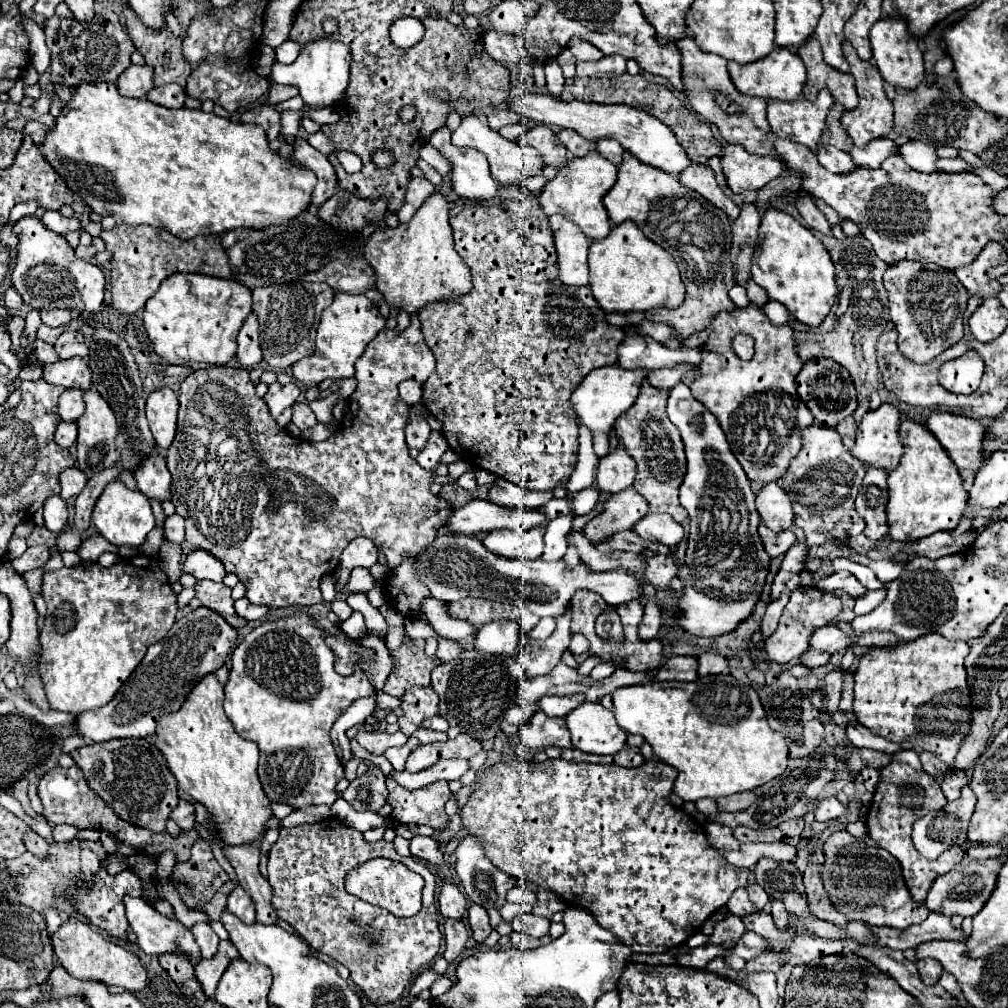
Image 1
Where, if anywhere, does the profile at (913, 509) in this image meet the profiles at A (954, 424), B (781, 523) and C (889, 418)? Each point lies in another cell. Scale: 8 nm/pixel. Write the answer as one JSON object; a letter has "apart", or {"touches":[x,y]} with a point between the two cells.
{"A":{"touches":[941,445]},"B":"apart","C":{"touches":[902,445]}}

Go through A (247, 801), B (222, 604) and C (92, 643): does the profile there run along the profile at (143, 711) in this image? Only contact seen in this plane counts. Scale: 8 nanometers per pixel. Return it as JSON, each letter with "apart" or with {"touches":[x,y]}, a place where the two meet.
{"A":{"touches":[181,705]},"B":{"touches":[220,615]},"C":{"touches":[130,674]}}

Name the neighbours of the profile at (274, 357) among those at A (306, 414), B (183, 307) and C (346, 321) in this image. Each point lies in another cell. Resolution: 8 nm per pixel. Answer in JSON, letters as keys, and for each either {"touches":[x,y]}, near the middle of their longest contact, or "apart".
{"A":"apart","B":{"touches":[251,300]},"C":{"touches":[315,335]}}

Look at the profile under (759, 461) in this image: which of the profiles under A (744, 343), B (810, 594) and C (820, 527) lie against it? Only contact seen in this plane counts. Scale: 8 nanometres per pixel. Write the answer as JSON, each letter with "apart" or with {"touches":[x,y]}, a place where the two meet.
{"A":{"touches":[735,351]},"B":"apart","C":{"touches":[799,450]}}

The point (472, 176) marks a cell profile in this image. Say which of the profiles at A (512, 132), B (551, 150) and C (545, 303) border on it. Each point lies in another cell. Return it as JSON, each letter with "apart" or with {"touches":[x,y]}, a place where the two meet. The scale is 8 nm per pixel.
{"A":"apart","B":"apart","C":{"touches":[489,199]}}

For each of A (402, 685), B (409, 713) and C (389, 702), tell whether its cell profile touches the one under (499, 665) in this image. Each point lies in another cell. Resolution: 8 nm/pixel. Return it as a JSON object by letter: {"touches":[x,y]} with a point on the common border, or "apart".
{"A":{"touches":[432,671]},"B":{"touches":[437,696]},"C":"apart"}

